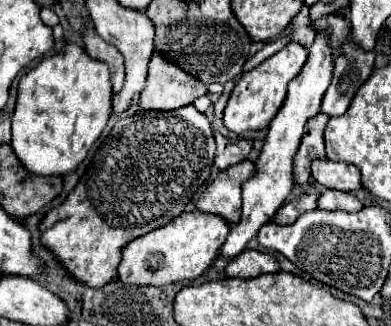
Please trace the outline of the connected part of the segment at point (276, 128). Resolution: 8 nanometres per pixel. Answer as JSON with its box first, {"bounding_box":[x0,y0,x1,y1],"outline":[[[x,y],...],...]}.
{"bounding_box":[218,36,332,258],"outline":[[[316,36],[312,48],[310,48],[310,56],[302,68],[302,74],[298,74],[290,84],[288,84],[288,96],[280,108],[280,112],[276,114],[276,118],[270,122],[262,152],[256,160],[256,172],[252,178],[248,178],[242,184],[242,216],[240,222],[230,226],[230,234],[226,238],[226,242],[222,244],[218,258],[234,258],[238,256],[248,242],[258,234],[260,226],[264,226],[266,222],[272,220],[276,208],[280,208],[286,200],[286,196],[290,194],[292,186],[294,186],[294,178],[292,178],[292,170],[294,170],[294,156],[298,152],[300,140],[302,140],[302,132],[304,132],[304,124],[308,122],[308,118],[316,116],[320,112],[320,102],[322,96],[326,92],[326,88],[330,86],[332,80],[332,48],[328,46],[328,38],[326,36]]]}

